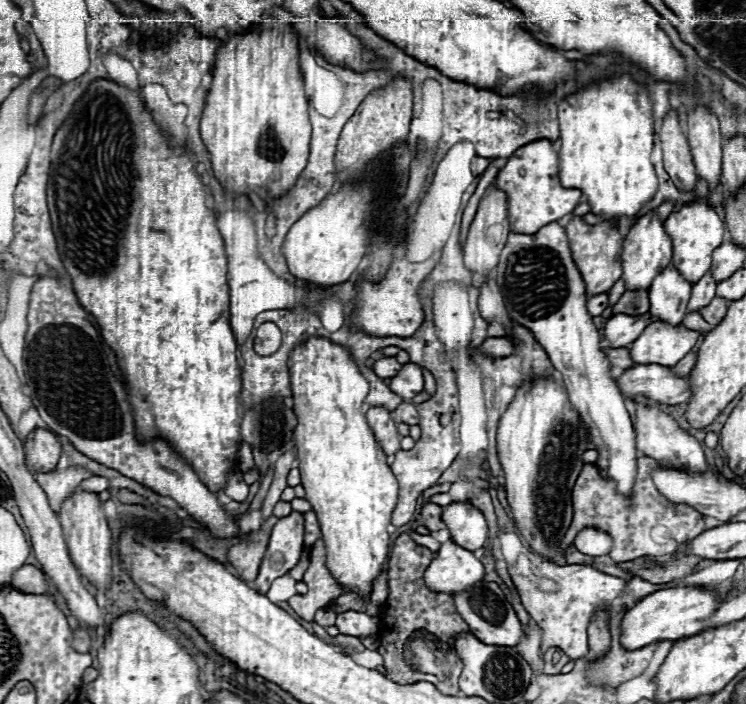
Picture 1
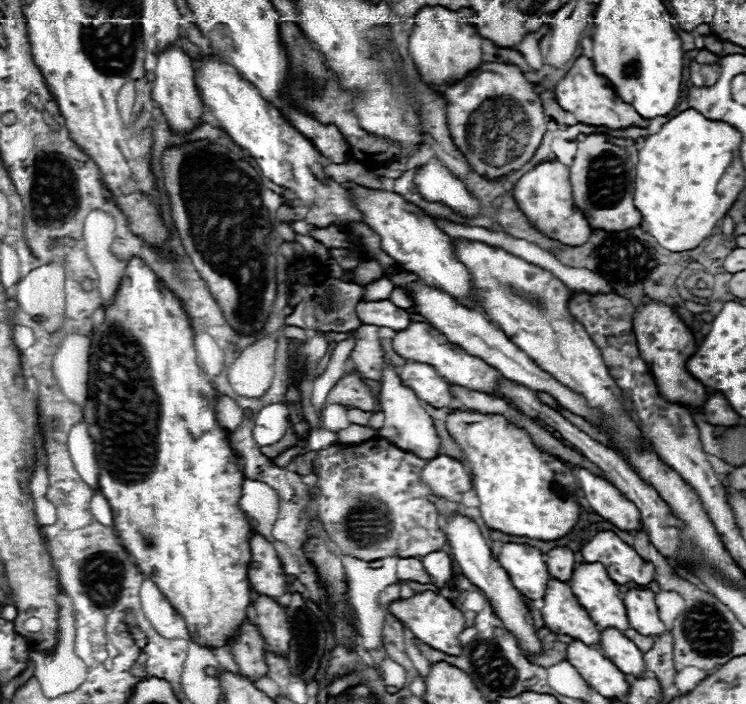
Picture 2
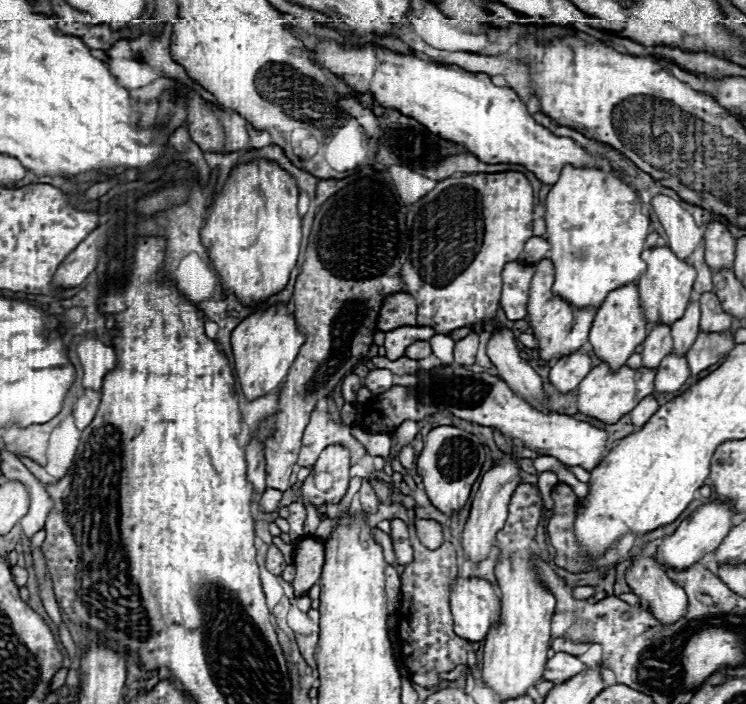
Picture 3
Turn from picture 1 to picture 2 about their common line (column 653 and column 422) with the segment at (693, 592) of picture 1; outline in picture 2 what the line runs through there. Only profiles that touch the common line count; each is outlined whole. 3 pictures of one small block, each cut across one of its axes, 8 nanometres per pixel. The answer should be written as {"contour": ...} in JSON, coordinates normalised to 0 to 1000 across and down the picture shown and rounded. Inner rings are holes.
{"contour":[[[563,841],[563,844],[555,844],[552,849],[544,849],[544,852],[534,852],[523,861],[523,869],[542,886],[552,895],[552,901],[566,912],[566,915],[574,915],[579,918],[582,923],[590,923],[601,932],[617,932],[619,926],[619,915],[614,909],[614,901],[625,892],[622,886],[622,875],[619,869],[595,847],[584,844],[584,841]]]}

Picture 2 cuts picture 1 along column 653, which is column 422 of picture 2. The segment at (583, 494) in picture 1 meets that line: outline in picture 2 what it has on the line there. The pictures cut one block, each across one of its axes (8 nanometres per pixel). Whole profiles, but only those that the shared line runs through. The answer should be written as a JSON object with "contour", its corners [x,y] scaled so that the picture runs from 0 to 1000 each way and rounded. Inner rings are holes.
{"contour":[[[499,622],[480,634],[448,631],[424,642],[418,685],[424,730],[440,756],[440,764],[456,778],[458,787],[499,798],[517,790],[558,793],[595,778],[598,759],[587,750],[587,724],[576,710],[579,699],[563,685],[563,670],[571,659],[574,653],[563,653],[560,648],[552,648],[552,642],[542,642],[528,631],[520,631],[515,622]]]}

